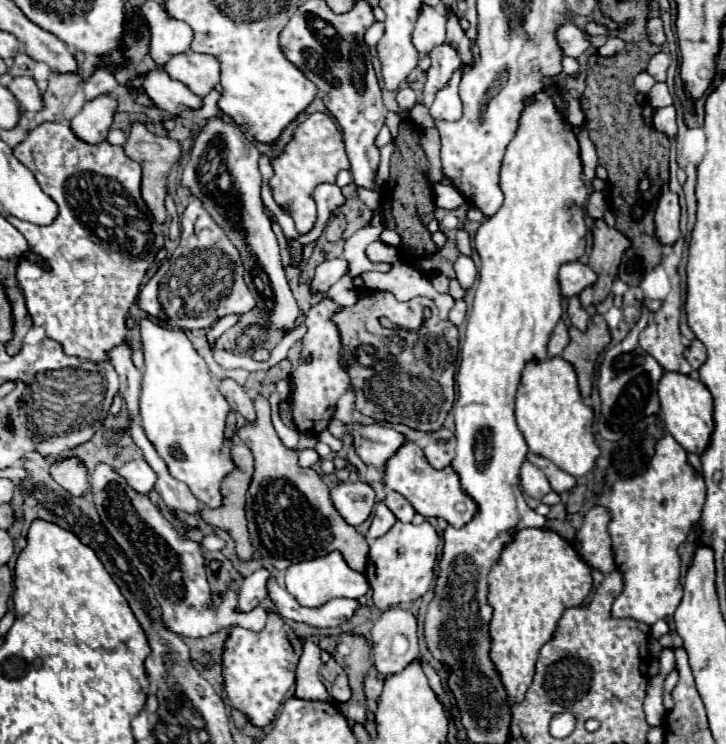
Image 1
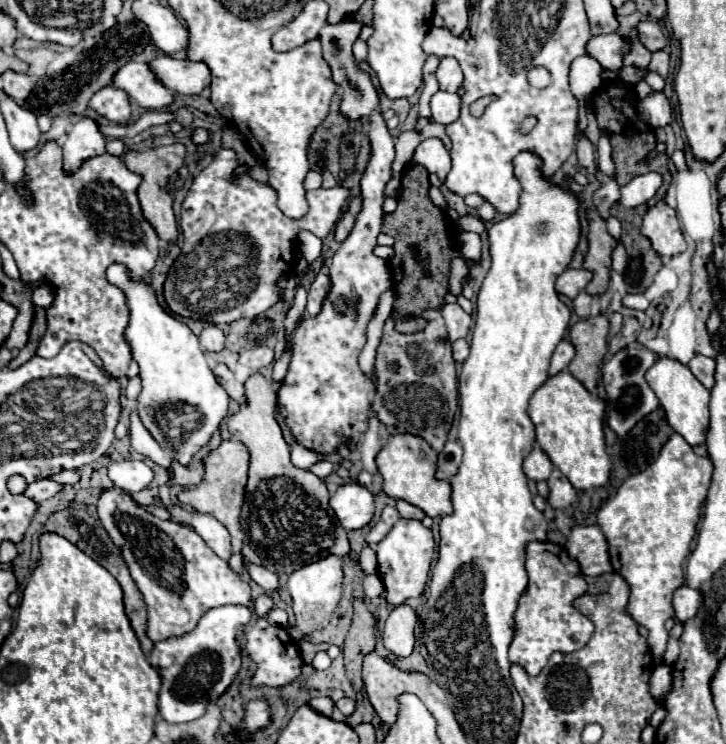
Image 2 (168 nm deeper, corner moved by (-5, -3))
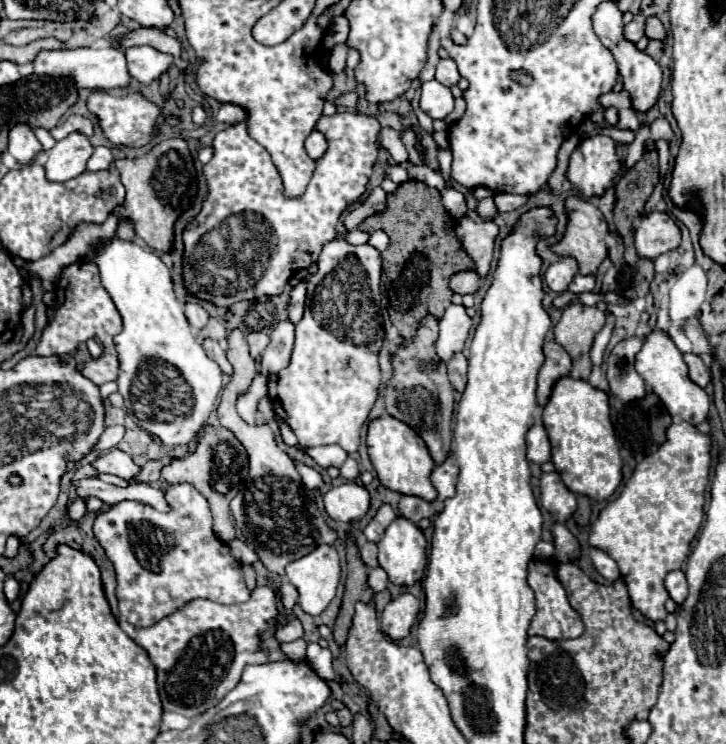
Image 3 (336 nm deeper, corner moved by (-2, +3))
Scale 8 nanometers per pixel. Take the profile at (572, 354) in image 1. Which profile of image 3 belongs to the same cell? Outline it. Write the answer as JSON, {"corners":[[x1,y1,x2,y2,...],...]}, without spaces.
{"corners":[[570,303,564,309,560,321,554,325,554,339,572,359,570,377,584,381,588,379,592,371,590,347,602,325,604,313,598,307,588,307,582,303]]}

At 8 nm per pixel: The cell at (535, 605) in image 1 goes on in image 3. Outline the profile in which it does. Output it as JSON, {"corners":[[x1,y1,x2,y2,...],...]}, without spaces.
{"corners":[[530,561,528,567,528,585,532,587,534,595,536,595,536,615,528,627,528,635,540,635,546,637,550,641,558,641,558,639,574,639,580,637,584,631,582,619,580,615,570,607,568,599,566,599,566,591,562,587,562,583,556,579,554,573,554,563,552,561]]}

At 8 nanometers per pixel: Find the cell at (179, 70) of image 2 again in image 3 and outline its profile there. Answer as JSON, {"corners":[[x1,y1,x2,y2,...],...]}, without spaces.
{"corners":[[146,45,130,47,124,51,124,55,126,55,128,73,132,75,132,79,140,83,150,83,158,79,158,75,162,75,168,69,168,65,173,63,170,55,160,53,154,47,146,47]]}

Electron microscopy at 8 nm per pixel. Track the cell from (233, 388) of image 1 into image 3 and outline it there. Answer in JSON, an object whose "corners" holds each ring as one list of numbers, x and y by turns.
{"corners":[[204,339,202,347,204,347,206,355,212,357,212,359,220,365,220,369,222,369,224,373,228,373,228,375,232,373,232,365,230,365,230,361,226,359,226,353,224,353,224,349,222,349,222,345,220,345,218,341,214,341,214,339]]}

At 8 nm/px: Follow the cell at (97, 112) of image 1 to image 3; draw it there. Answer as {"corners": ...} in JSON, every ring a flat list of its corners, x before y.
{"corners":[[72,133,66,139,58,141,50,151,48,161,44,163,46,179,52,183,64,183,78,177,80,173,84,173,86,161,90,159,92,151,94,147,82,133]]}

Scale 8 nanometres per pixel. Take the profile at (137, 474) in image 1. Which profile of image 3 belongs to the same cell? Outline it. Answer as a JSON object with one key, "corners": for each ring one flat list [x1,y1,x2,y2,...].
{"corners":[[120,449,108,451,106,455,94,459,90,465,92,465,98,473,118,475,118,477,122,477,122,479,126,479,126,481,130,481,130,479,140,471,140,469,134,465,132,457,130,457,128,453,124,453,124,451,120,451]]}

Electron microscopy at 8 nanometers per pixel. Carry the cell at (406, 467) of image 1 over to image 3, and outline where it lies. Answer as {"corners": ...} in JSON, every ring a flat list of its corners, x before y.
{"corners":[[390,415,376,417,368,423,366,443,368,443,370,461,384,487,398,491,402,495,416,495,424,501,436,499,436,489,434,489,434,485,430,485,430,473,434,469,434,461,428,453,426,443,422,441,422,437,416,435,406,423,390,417]]}

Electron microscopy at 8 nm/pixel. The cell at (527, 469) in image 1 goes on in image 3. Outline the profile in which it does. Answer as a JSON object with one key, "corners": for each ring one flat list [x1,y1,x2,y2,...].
{"corners":[[534,423,530,431,526,433,526,443,528,443,528,459,534,463,544,463,550,459,550,441,548,433,542,423]]}

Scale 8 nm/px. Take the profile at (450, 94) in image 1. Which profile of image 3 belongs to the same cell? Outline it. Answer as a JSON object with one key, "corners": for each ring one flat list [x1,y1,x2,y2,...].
{"corners":[[436,79,424,81,420,87,420,109,432,119,444,119,454,109,454,97,450,89]]}

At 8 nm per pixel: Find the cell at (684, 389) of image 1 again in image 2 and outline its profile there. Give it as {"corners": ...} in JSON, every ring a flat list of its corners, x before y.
{"corners":[[657,357,655,365,645,373,645,379,653,393,657,395,661,407,667,413,667,423,689,443,689,445,703,445,705,435,709,429,709,389,705,389,689,367,677,363,675,359]]}

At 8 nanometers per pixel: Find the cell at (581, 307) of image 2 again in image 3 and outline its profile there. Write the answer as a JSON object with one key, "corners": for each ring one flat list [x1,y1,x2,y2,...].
{"corners":[[576,275,574,281,570,283,568,291,580,295,580,293,586,293,586,291,592,291,594,289,594,275]]}

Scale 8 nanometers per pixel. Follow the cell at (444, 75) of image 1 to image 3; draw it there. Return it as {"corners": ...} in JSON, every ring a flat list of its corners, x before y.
{"corners":[[440,59,438,67,436,67,436,79,446,87,456,85,460,81,460,73,456,69,456,63,452,59]]}

